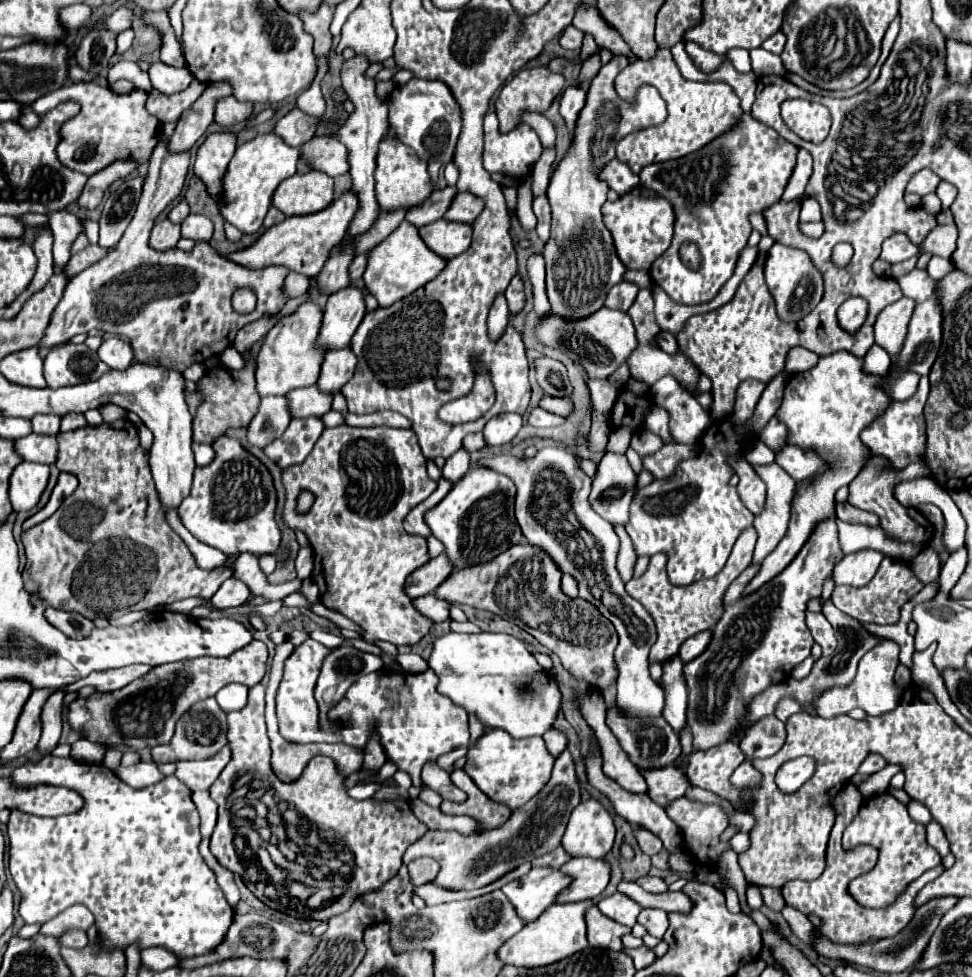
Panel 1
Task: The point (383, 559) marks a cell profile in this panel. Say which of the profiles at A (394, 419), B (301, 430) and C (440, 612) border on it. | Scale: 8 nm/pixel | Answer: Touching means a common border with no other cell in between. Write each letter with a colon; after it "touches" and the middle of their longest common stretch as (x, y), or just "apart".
A: touches (377, 426)
B: touches (309, 452)
C: touches (421, 612)

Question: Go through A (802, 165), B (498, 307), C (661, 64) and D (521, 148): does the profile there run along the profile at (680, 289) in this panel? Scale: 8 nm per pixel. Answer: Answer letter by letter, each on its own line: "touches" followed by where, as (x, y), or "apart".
A: touches (790, 175)
B: apart
C: touches (695, 150)
D: apart

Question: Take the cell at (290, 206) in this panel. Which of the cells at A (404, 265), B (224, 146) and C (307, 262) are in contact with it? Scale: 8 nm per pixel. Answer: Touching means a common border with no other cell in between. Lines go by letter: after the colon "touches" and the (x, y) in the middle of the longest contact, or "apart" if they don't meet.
A: apart
B: apart
C: touches (311, 213)

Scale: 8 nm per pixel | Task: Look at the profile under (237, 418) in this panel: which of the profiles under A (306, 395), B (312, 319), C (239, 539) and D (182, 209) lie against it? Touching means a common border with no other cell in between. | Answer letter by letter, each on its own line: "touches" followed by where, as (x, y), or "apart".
A: apart
B: touches (255, 384)
C: touches (217, 437)
D: apart

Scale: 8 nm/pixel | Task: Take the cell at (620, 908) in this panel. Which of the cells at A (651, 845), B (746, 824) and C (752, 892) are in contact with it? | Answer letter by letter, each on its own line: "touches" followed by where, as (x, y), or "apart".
A: apart
B: apart
C: apart

